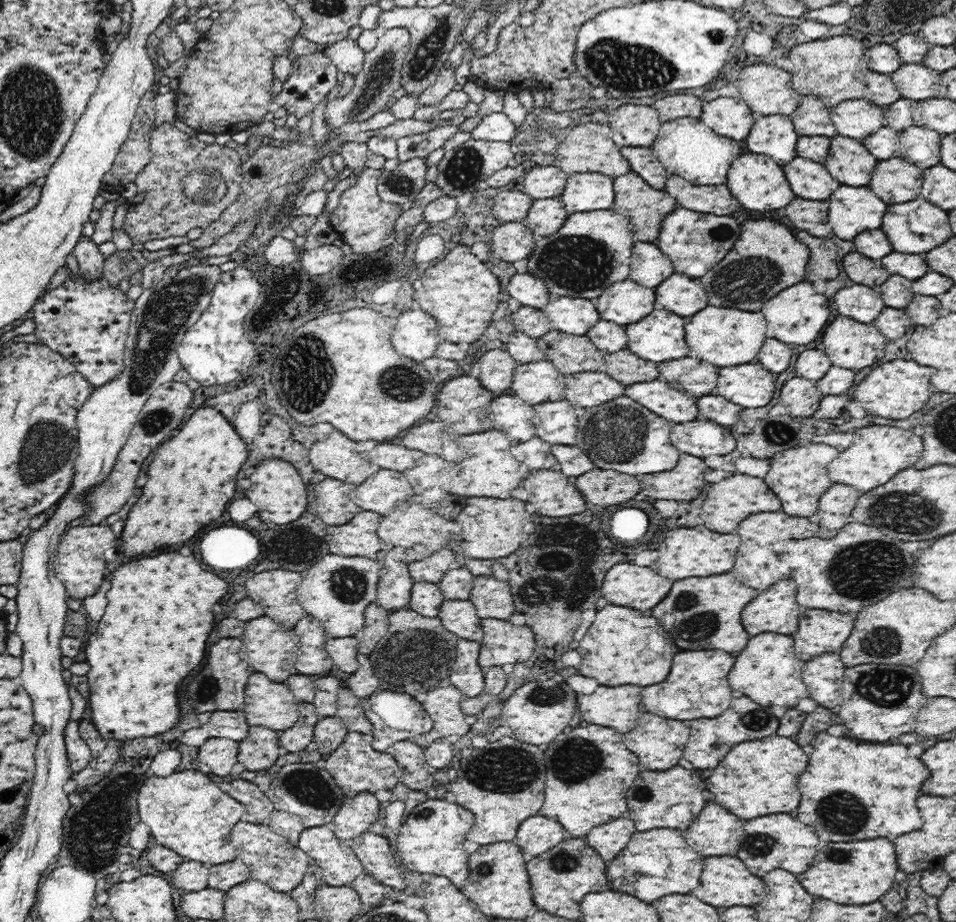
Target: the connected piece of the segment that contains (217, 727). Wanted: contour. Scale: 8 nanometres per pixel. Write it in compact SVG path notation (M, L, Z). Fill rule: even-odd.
M216 711L206 716L203 726L209 732L210 737L232 738L234 741L242 741L247 737L249 724L244 712Z

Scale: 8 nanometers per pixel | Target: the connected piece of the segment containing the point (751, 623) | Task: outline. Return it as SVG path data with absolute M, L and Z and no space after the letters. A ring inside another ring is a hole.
M778 580L772 588L758 594L742 610L742 624L750 636L760 632L794 634L798 630L802 606L796 604L797 584L792 580Z

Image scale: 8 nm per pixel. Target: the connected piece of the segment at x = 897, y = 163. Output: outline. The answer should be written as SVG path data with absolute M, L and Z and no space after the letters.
M894 156L879 161L867 187L886 204L902 204L920 198L924 171L902 157Z

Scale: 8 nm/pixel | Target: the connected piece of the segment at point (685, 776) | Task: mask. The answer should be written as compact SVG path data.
M681 765L662 771L640 770L638 778L634 779L634 786L630 788L628 800L628 818L634 820L636 830L649 831L655 828L673 828L684 830L692 824L694 816L704 808L706 794L704 794L704 780L696 770L688 770Z

